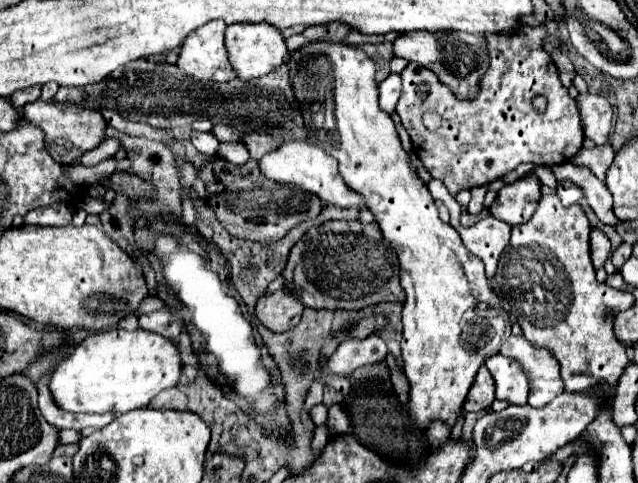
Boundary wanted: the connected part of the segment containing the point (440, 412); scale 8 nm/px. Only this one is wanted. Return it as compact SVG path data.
M310 42L288 56L286 68L294 98L300 106L304 130L308 132L306 142L316 144L338 160L340 176L352 190L360 192L366 198L368 208L374 212L376 222L384 232L384 238L398 254L400 284L406 292L406 304L402 310L402 370L410 382L408 416L418 430L428 430L430 422L434 420L442 420L448 428L454 428L462 414L466 394L474 382L478 368L484 364L486 358L498 354L502 340L510 334L510 324L504 324L502 332L496 332L496 340L490 340L490 344L486 344L488 340L484 340L484 334L480 340L478 332L474 334L472 330L462 326L466 310L476 308L480 302L490 304L498 310L498 314L504 312L500 298L492 292L488 284L484 262L464 248L458 232L450 224L444 224L438 218L434 198L430 196L426 184L416 176L416 170L410 166L408 154L400 144L392 118L378 106L374 60L362 48L344 42Z

